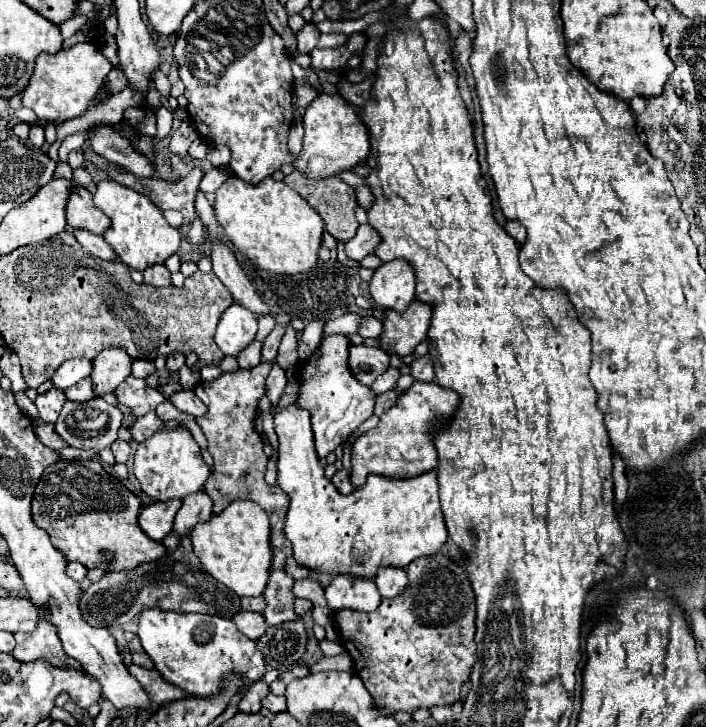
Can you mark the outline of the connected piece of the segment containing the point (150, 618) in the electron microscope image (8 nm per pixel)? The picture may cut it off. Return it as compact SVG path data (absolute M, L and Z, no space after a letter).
M149 608L139 616L137 636L159 674L193 696L207 698L221 694L225 674L241 676L245 688L257 682L265 672L265 660L257 642L241 634L227 618Z

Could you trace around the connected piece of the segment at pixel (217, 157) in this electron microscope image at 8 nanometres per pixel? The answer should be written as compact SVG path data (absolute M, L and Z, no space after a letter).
M227 146L209 148L209 152L207 152L207 160L209 160L213 166L227 166L227 164L229 164L229 158L231 158L231 152L227 150Z

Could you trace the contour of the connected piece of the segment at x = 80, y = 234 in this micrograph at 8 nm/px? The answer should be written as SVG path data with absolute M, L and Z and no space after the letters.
M75 230L73 232L75 238L79 240L79 244L93 256L101 258L101 260L111 260L115 262L117 260L117 254L115 250L105 242L103 236L95 236L95 234L87 234L87 230Z

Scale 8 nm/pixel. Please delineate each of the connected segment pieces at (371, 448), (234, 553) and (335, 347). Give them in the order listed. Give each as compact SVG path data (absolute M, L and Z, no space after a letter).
M415 380L411 388L399 396L397 404L381 414L379 424L353 442L351 482L355 488L363 486L367 474L371 472L391 478L409 478L437 468L437 450L433 444L435 432L445 426L459 404L461 398L457 392L447 390L435 382Z
M235 500L221 514L209 522L195 526L191 532L193 550L215 580L231 588L237 596L259 596L263 594L271 574L271 540L269 540L269 516L251 500Z
M343 334L323 336L317 350L297 366L299 376L299 396L297 406L309 410L311 414L311 428L315 434L315 448L319 458L325 458L331 450L341 446L347 436L363 424L375 406L375 392L371 386L361 384L349 370L349 338Z

